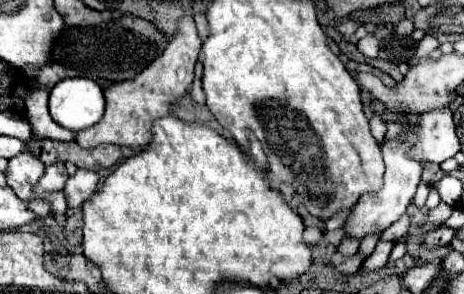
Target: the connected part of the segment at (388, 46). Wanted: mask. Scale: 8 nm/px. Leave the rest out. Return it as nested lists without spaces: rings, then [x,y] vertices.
[[[391,37],[381,41],[378,57],[395,63],[407,62],[416,48],[417,43],[409,37]]]

